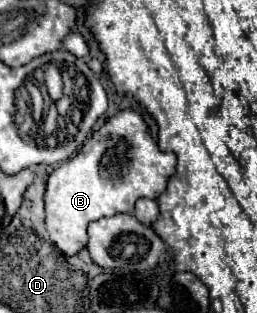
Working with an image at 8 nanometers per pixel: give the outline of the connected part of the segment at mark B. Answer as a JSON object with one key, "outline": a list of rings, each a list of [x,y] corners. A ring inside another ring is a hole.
{"outline":[[[122,110],[106,120],[82,146],[76,158],[62,162],[48,178],[46,186],[46,228],[52,242],[66,254],[78,254],[86,246],[86,226],[100,216],[120,212],[132,214],[138,198],[156,200],[176,170],[176,156],[158,150],[150,138],[144,118],[134,110]]]}

